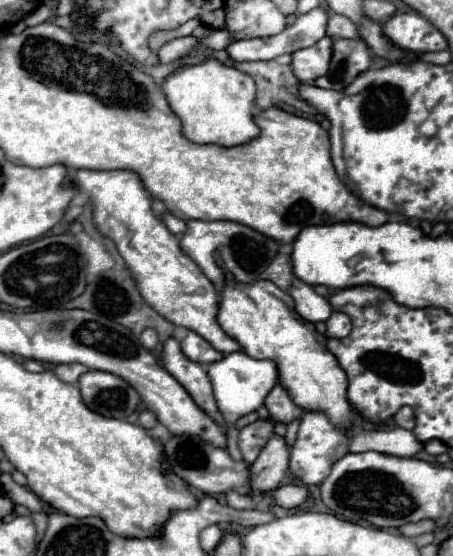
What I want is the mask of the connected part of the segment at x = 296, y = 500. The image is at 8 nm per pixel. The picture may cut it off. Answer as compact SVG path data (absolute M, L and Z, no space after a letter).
M281 486L271 494L275 496L275 504L283 506L283 508L297 508L309 496L307 490L301 486Z

